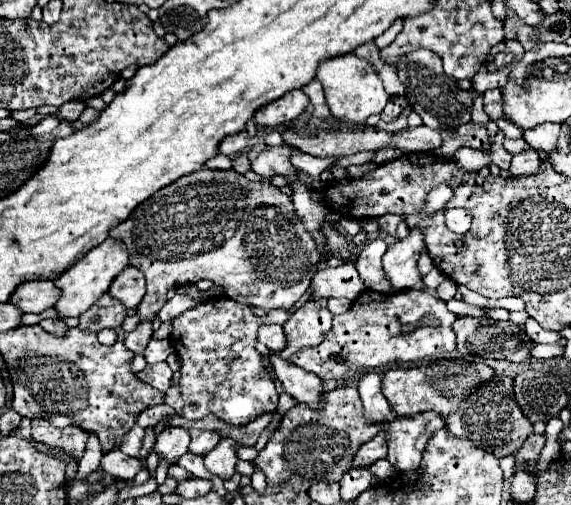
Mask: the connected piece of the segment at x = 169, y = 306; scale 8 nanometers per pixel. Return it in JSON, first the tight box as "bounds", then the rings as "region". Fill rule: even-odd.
{"bounds":[157,295,201,321],"region":[[[175,295],[173,299],[169,299],[169,301],[163,305],[163,309],[157,313],[157,317],[159,317],[159,321],[171,321],[171,319],[175,319],[177,315],[181,315],[183,311],[187,311],[187,309],[199,305],[199,303],[201,303],[201,301],[193,301],[193,299],[189,299],[187,295]]]}

